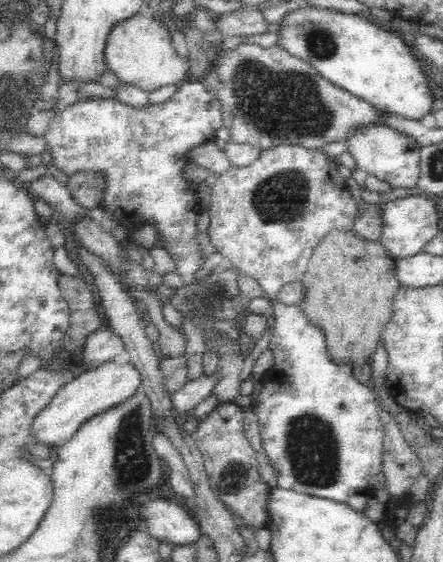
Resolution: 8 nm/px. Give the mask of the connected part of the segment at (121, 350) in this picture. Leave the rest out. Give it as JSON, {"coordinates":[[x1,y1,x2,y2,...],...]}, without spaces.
{"coordinates":[[106,326,88,337,81,359,89,365,105,363,109,360,129,363,129,353,123,339,113,329]]}

